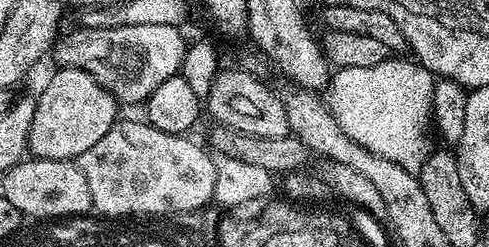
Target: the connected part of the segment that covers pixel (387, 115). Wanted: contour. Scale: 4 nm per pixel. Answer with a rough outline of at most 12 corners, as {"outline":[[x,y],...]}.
{"outline":[[416,60],[332,74],[346,135],[410,171],[427,156],[434,74]]}

